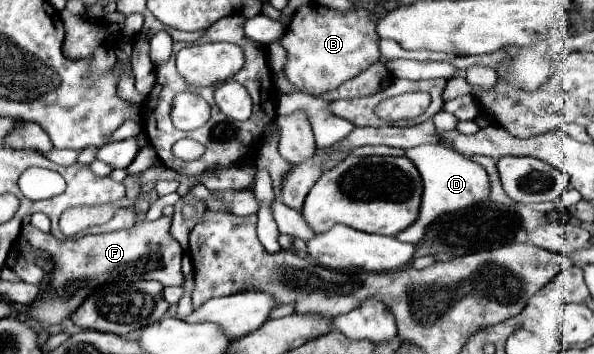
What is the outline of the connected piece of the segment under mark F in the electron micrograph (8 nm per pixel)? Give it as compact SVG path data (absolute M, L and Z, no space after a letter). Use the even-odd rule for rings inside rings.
M159 217L157 221L139 219L135 227L125 231L113 233L99 233L99 235L83 235L79 239L65 239L59 241L51 233L43 233L33 225L25 225L21 235L29 239L33 247L47 251L55 263L55 271L51 277L49 287L43 295L39 295L31 303L31 319L45 321L49 325L61 323L69 317L95 287L103 283L117 283L117 281L139 281L139 279L155 279L163 285L183 285L181 273L181 245L169 233L171 217Z

